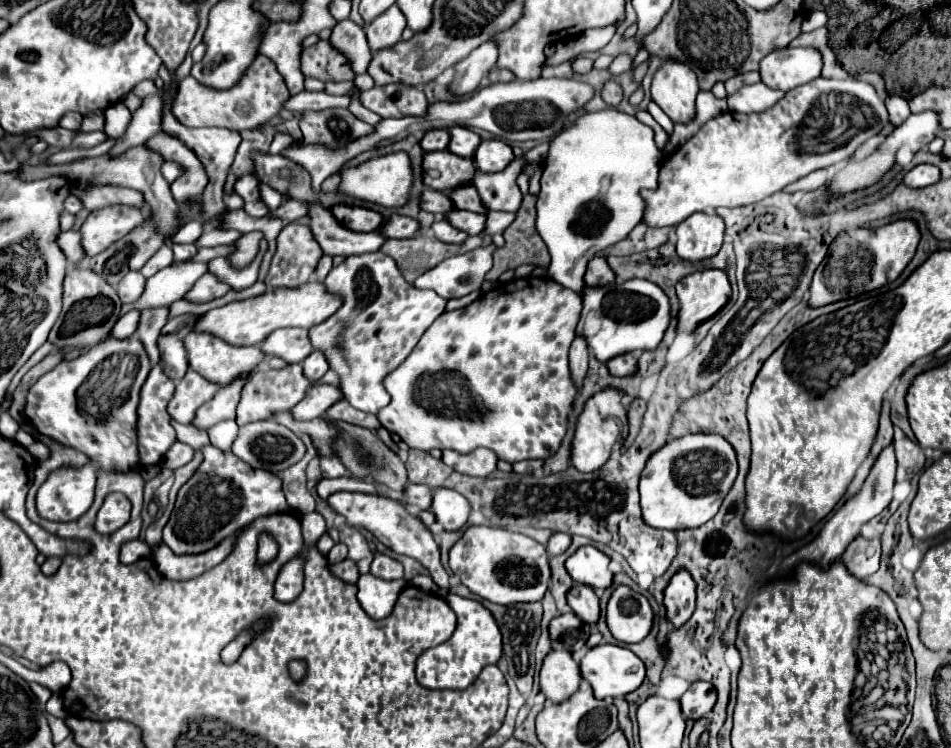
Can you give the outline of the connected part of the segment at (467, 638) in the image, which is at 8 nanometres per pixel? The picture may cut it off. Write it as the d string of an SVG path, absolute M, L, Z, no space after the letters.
M457 594L447 596L449 606L457 614L457 630L453 636L443 642L441 646L435 646L427 650L417 660L417 682L425 688L433 690L465 690L471 686L471 682L481 674L481 670L489 664L497 664L503 650L501 650L501 632L493 618L493 614L477 600L461 598Z

